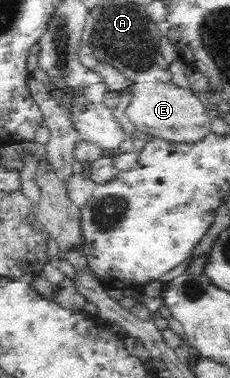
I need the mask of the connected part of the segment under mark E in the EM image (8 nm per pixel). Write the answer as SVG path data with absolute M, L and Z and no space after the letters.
M159 82L133 83L129 89L132 101L124 116L130 119L136 130L172 143L196 143L211 133L214 113L206 112L206 107L194 96L191 89Z

